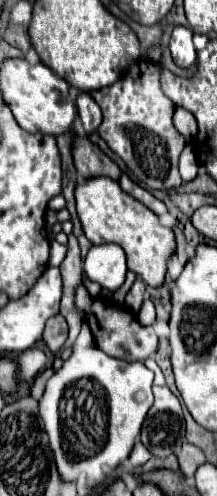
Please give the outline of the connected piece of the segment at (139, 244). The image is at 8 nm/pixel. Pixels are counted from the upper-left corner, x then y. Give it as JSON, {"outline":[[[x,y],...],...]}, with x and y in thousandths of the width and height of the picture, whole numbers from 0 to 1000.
{"outline":[[[447,357],[447,365],[382,365],[346,381],[346,401],[355,401],[355,425],[364,442],[382,454],[382,466],[401,482],[429,494],[484,494],[484,490],[539,490],[567,498],[585,510],[585,538],[622,554],[641,554],[687,579],[742,579],[760,571],[760,550],[770,550],[770,526],[806,514],[816,490],[806,490],[806,470],[788,458],[751,458],[733,438],[714,429],[687,429],[641,405],[613,405],[576,385],[548,381],[539,365],[502,365],[502,357]]]}

